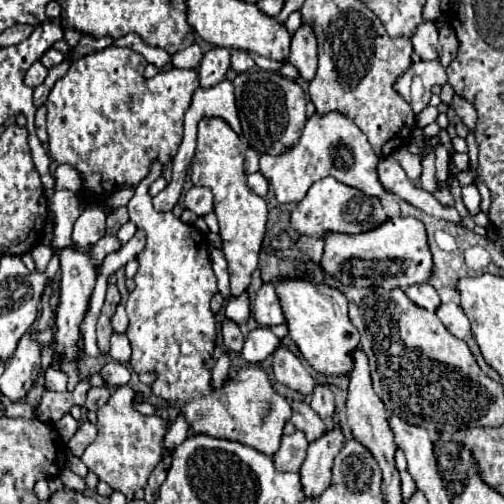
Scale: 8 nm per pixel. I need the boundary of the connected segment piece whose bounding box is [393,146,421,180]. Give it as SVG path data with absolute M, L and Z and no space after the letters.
M407 146L397 148L397 150L393 152L393 156L399 160L401 168L407 172L407 176L409 176L411 180L419 180L419 176L421 176L421 162L419 162L419 158L417 158L415 154L409 152Z

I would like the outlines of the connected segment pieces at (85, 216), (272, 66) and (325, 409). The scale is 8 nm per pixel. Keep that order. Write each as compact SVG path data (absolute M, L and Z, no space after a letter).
M87 206L75 222L71 242L77 244L77 248L93 246L99 238L105 236L105 218L107 214L99 206Z
M249 52L249 55L255 61L256 65L263 70L267 71L277 71L285 63L284 61L273 61L269 58L259 56L256 53Z
M317 386L309 404L321 418L333 418L335 414L335 398L327 386Z

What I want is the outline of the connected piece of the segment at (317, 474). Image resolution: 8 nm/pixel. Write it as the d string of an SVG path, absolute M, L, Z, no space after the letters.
M339 428L325 432L319 440L309 444L307 458L299 470L305 496L319 498L321 492L327 488L327 484L331 484L333 458L341 448L343 448L343 432Z

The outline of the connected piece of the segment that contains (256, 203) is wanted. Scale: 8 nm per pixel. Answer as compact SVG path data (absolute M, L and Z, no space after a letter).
M203 118L197 124L197 150L191 164L191 180L195 186L207 186L213 192L213 210L219 220L223 252L231 274L231 296L239 296L251 282L267 222L265 200L247 188L247 174L243 170L245 148L243 140L225 120Z

